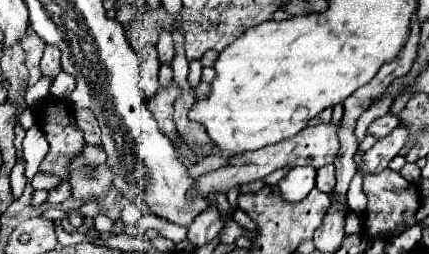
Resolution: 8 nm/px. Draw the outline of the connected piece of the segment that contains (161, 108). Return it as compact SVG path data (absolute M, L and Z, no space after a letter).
M172 82L170 88L160 88L160 90L158 90L158 94L148 102L148 108L150 108L150 112L154 114L154 118L156 118L156 122L158 122L158 128L160 128L168 138L178 138L180 144L184 144L182 138L176 134L174 122L172 122L174 100L178 98L178 94L180 94L180 92L178 92L176 84Z

